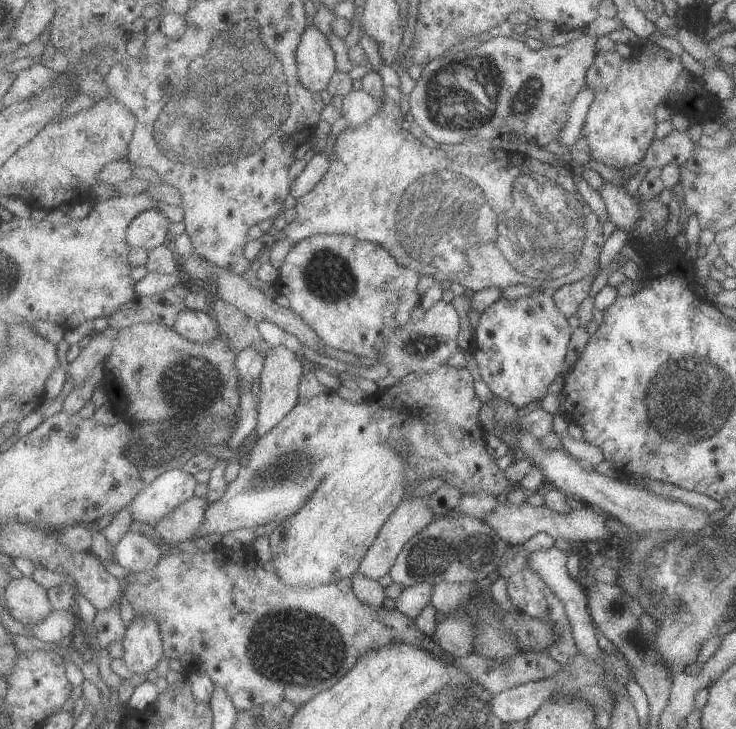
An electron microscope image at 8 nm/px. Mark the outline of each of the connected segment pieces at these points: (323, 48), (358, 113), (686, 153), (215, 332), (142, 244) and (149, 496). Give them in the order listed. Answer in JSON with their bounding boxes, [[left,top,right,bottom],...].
[[298,25,337,93],[341,89,383,129],[639,129,694,170],[173,310,220,342],[127,209,172,252],[129,469,199,528]]

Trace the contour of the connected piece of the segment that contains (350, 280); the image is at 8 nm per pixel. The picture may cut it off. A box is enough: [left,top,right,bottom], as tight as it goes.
[278,234,422,372]

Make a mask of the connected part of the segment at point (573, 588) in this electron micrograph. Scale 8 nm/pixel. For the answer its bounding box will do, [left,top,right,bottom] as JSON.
[530,545,601,660]

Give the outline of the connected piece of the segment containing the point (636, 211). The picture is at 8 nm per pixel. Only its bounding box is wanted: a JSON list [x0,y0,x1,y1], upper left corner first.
[598,180,642,231]

